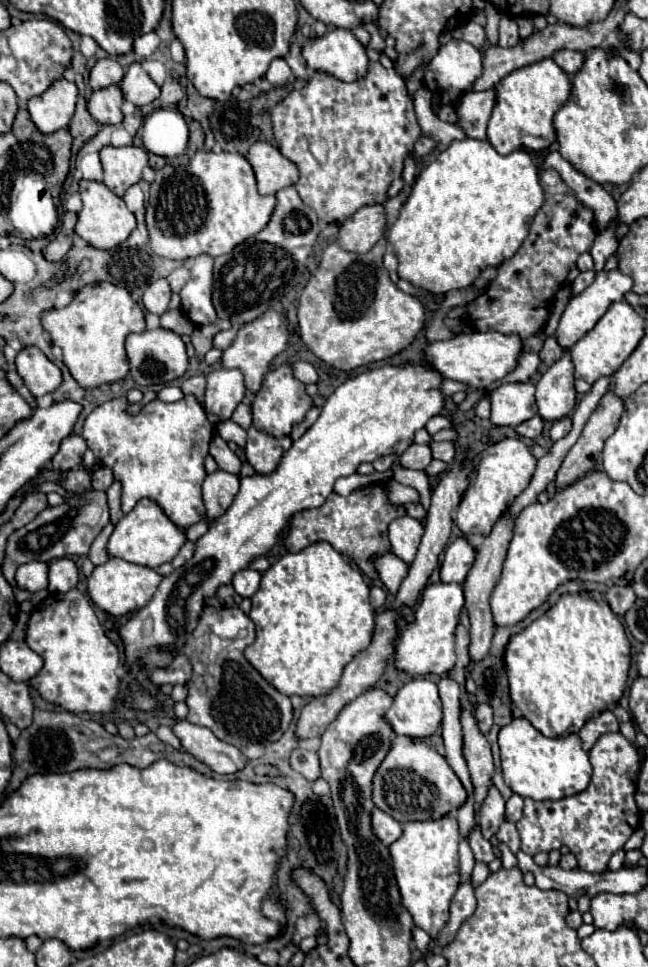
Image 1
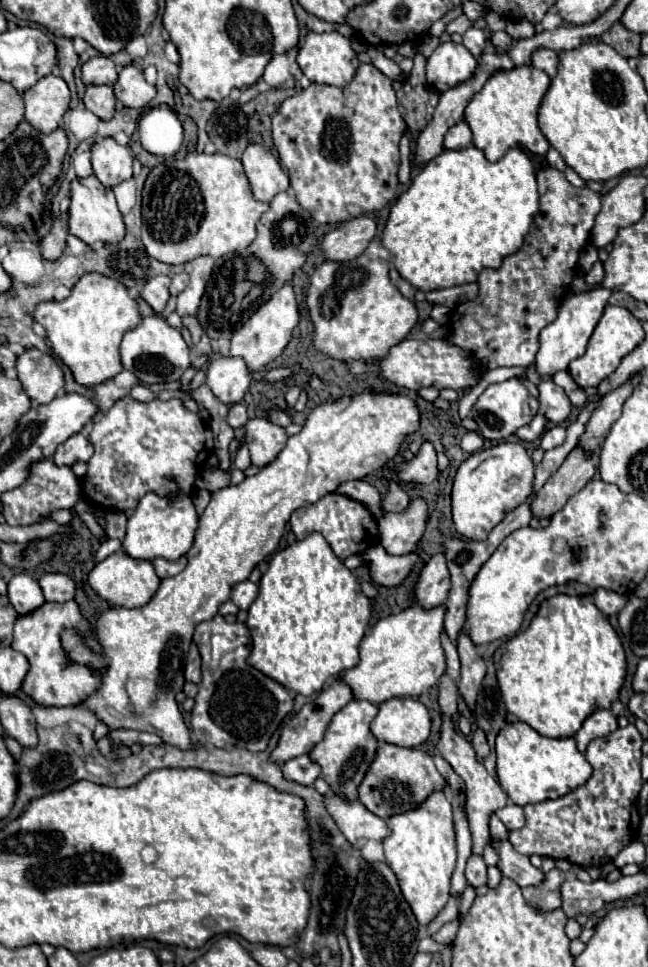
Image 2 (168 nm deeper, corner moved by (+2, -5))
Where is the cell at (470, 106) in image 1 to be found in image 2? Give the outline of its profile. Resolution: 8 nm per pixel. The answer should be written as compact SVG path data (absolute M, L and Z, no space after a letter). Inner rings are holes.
M460 121L448 129L448 133L444 137L444 149L462 149L462 147L470 147L470 145L472 145L472 131L464 121Z

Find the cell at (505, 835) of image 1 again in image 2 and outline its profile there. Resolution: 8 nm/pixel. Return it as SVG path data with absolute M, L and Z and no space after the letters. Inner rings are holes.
M494 813L490 815L490 833L494 839L506 839L508 835L508 829L504 827L504 823L500 823L500 819Z

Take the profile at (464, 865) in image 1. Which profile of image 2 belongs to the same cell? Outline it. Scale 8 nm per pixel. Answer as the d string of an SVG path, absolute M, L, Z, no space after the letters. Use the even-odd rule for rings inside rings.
M452 897L452 899L446 903L446 907L440 911L440 915L438 915L434 921L428 923L426 933L428 933L428 935L434 935L444 923L452 921L452 919L458 915L458 907L460 907L460 897Z

